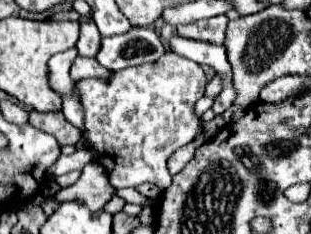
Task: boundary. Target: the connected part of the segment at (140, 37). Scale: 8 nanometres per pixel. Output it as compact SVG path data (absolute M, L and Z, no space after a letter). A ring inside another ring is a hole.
M132 28L126 34L102 38L102 48L96 60L112 72L124 70L128 66L140 66L146 62L156 62L166 52L160 36L152 28Z

